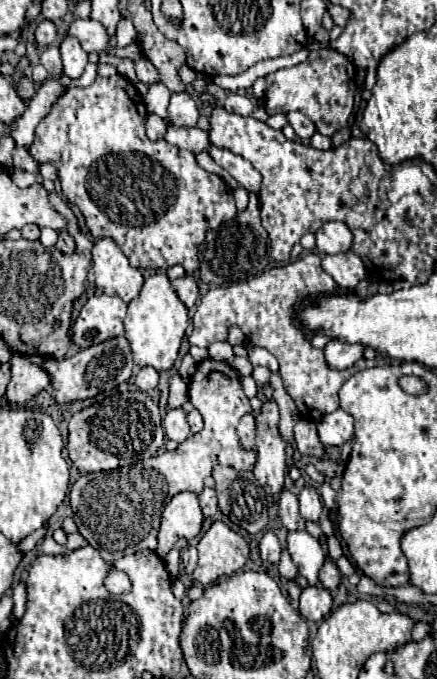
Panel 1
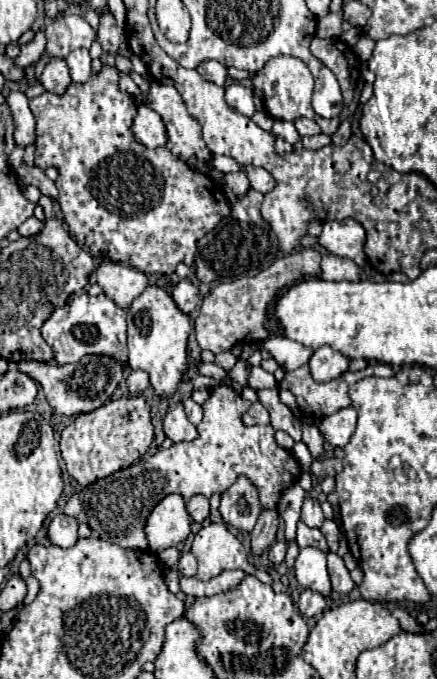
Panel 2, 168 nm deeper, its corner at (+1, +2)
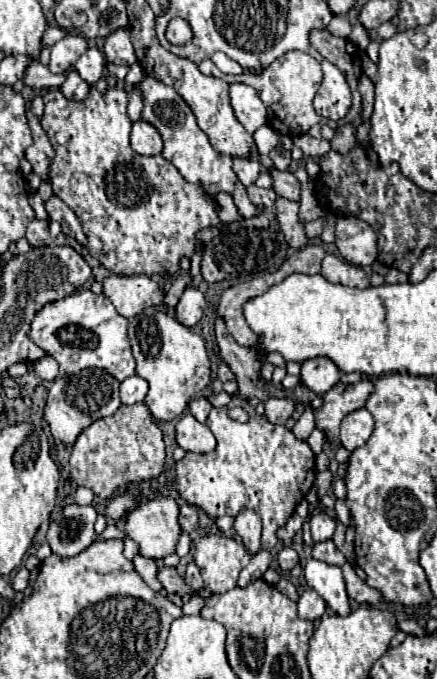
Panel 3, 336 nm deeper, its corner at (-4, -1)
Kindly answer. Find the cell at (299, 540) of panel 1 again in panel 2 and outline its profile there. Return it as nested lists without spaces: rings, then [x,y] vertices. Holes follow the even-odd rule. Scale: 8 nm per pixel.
[[[306,546],[300,548],[300,554],[294,562],[294,574],[302,588],[320,592],[322,596],[330,594],[330,578],[326,570],[326,552]]]

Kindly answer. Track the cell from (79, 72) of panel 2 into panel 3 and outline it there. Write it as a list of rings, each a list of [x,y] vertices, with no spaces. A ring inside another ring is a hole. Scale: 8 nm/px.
[[[93,47],[93,49],[87,49],[75,63],[75,69],[79,71],[79,75],[89,83],[89,85],[95,85],[101,75],[103,75],[103,69],[105,69],[105,57],[103,53]]]

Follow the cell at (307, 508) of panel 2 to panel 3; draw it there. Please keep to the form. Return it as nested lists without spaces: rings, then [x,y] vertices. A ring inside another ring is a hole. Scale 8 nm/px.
[[[319,513],[311,517],[311,537],[313,543],[321,543],[333,537],[335,531],[335,521],[327,513]]]

